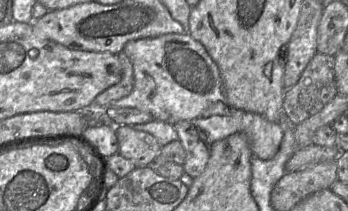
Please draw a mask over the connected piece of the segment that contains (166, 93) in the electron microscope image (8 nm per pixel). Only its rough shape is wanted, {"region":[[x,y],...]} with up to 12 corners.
{"region":[[189,34],[128,41],[131,93],[109,107],[187,121],[211,145],[246,136],[272,159],[284,129],[228,105]]}

